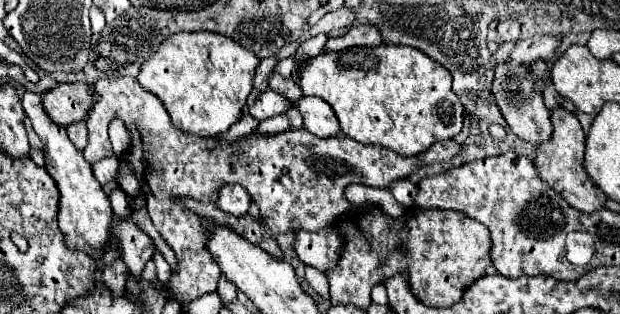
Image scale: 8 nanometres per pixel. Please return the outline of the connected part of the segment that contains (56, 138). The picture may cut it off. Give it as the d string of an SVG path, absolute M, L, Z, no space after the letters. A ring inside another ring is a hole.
M27 91L23 95L23 109L27 113L27 117L33 123L35 133L39 135L39 139L45 145L45 169L47 173L53 177L57 189L59 189L59 229L65 233L65 243L71 249L79 249L85 251L87 255L91 255L95 261L101 259L107 239L111 237L111 203L107 199L107 195L103 193L99 181L95 179L91 165L85 161L83 151L79 151L71 139L67 137L65 127L59 127L57 123L53 123L49 119L49 115L43 109L41 103L41 95L39 93L31 93Z

